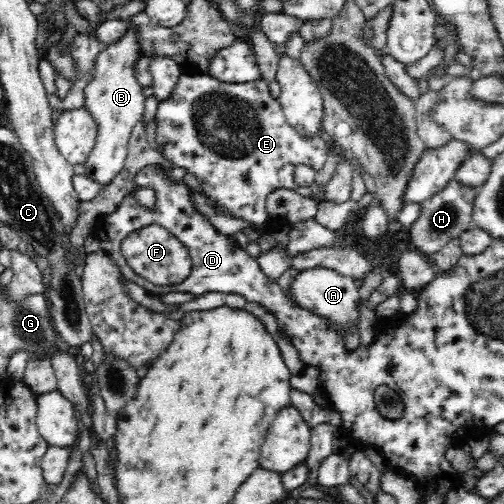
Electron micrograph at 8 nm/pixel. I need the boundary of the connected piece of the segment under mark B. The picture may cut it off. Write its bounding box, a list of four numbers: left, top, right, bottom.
[83,26,144,186]

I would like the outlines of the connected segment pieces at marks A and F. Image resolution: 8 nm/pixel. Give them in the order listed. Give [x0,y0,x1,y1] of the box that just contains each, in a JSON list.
[[291,267,363,337],[121,225,192,287]]

